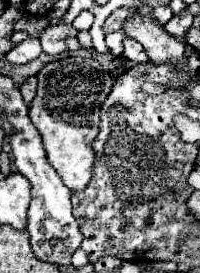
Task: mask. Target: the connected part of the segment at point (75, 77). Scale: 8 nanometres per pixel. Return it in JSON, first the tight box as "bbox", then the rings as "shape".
{"bbox":[30,58,112,192],"shape":[[[68,58],[66,62],[50,62],[38,74],[38,92],[30,104],[30,120],[40,132],[50,166],[72,192],[82,192],[92,178],[92,142],[100,132],[100,108],[110,90],[112,84],[108,84],[108,76],[98,74],[96,60]]]}

